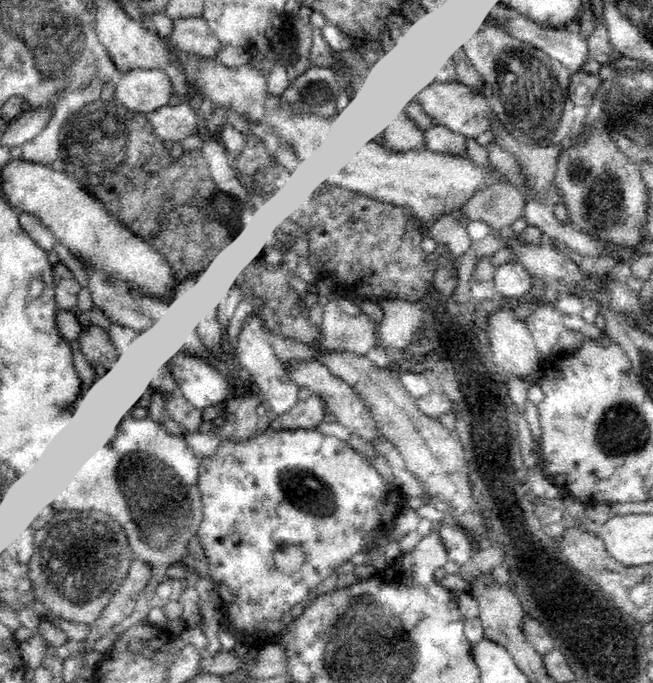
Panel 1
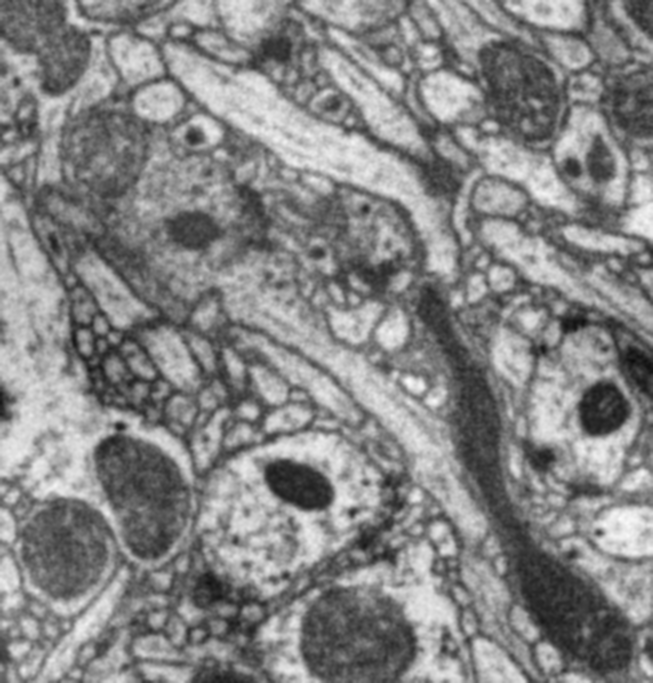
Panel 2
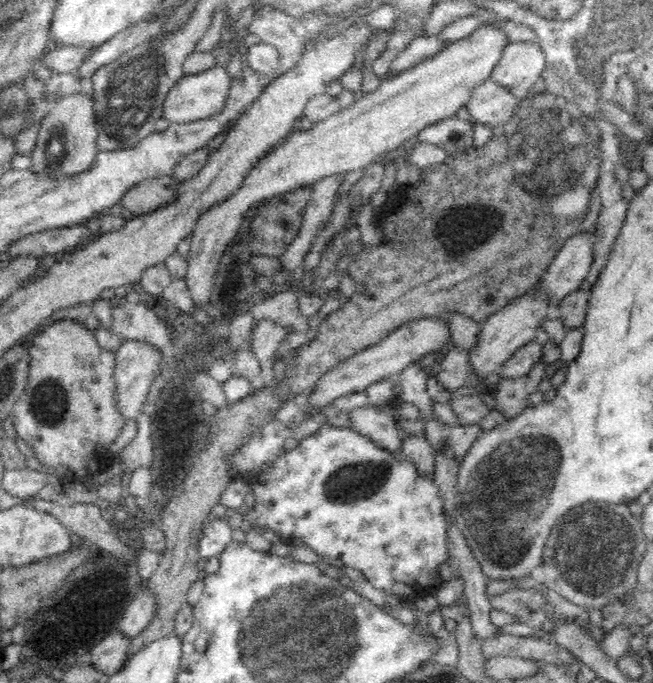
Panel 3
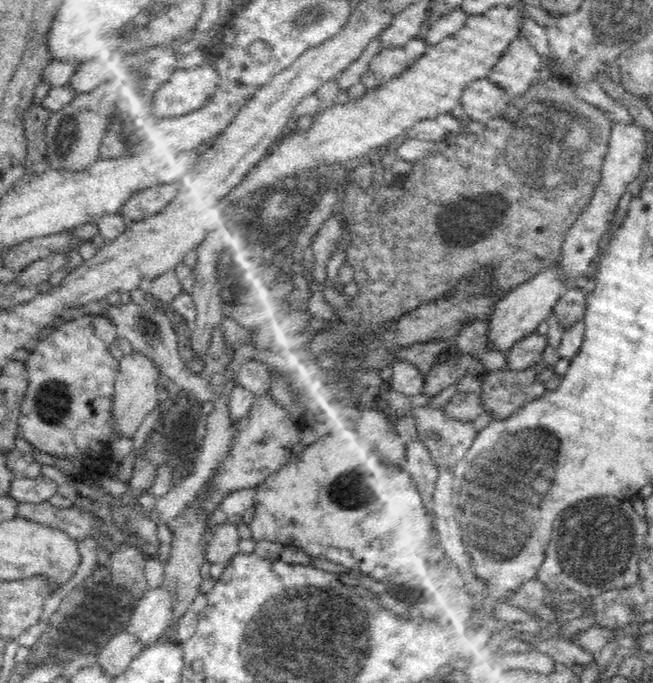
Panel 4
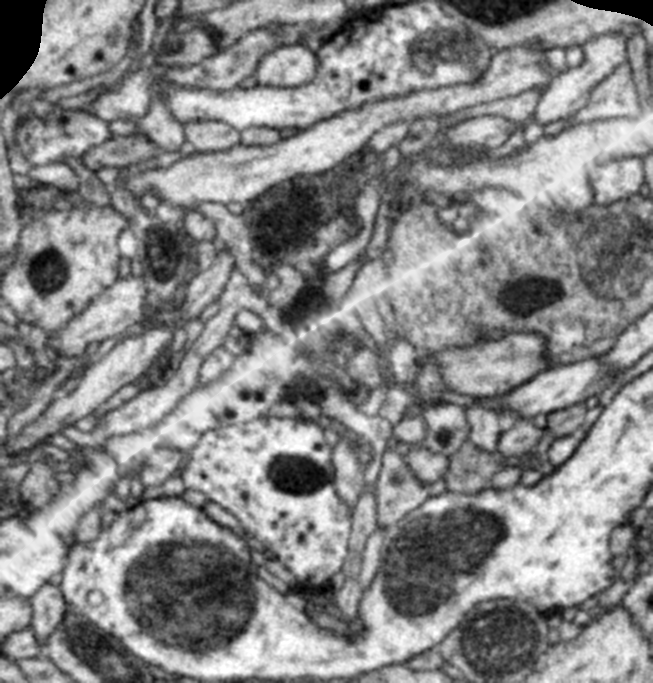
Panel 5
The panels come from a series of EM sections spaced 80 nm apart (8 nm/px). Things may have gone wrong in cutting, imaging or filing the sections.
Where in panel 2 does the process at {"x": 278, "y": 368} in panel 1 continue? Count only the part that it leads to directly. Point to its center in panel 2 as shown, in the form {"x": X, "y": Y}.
{"x": 266, "y": 384}

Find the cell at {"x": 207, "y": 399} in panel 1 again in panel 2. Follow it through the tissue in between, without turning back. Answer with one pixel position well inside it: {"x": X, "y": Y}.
{"x": 165, "y": 345}

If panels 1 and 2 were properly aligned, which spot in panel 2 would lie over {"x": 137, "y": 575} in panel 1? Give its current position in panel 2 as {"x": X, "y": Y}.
{"x": 128, "y": 567}

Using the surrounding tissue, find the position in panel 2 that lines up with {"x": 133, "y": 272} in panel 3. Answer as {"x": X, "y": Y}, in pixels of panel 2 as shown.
{"x": 519, "y": 272}

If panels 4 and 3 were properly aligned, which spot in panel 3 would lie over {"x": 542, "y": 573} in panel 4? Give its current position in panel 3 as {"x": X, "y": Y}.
{"x": 546, "y": 580}

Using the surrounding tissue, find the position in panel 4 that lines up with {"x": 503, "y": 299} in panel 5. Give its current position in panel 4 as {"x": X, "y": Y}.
{"x": 462, "y": 229}

